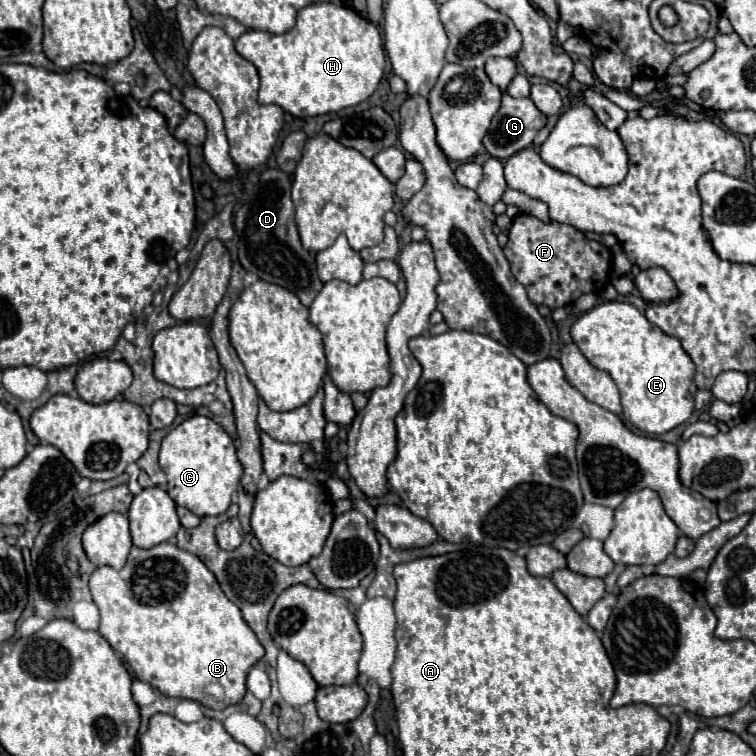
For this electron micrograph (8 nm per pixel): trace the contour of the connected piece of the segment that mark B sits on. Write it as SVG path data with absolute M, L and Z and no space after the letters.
M160 543L152 549L140 549L140 547L132 547L130 555L128 555L128 563L124 565L124 569L116 571L112 567L98 567L92 577L90 577L90 591L94 597L94 603L100 609L100 633L106 637L106 641L112 645L114 651L118 651L124 661L132 667L132 671L136 673L138 679L150 683L154 689L158 689L162 695L166 697L178 697L178 699L192 699L202 703L208 709L226 709L228 705L240 703L242 697L246 695L246 677L248 671L262 659L264 655L264 647L258 643L254 631L250 631L248 623L242 619L240 609L224 595L224 591L220 589L214 573L192 553L176 547L174 543Z

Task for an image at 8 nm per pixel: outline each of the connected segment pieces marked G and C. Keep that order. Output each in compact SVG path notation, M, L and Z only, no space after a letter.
M504 93L502 105L484 137L484 147L492 157L504 161L526 149L544 125L546 115L530 99L516 99Z
M194 415L174 427L160 447L160 467L168 477L168 495L176 505L190 509L198 517L220 515L230 503L242 477L242 465L230 435L214 419Z

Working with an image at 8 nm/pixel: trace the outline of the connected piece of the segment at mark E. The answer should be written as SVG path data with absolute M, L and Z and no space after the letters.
M606 301L598 307L590 309L588 313L580 315L574 321L572 339L594 367L604 369L612 375L612 379L618 385L620 395L622 395L622 407L624 407L622 417L626 421L630 421L634 427L638 427L640 431L650 433L650 435L662 435L690 419L690 415L694 411L694 395L698 391L694 385L694 373L696 373L694 361L684 351L680 339L666 335L660 327L650 323L644 317L644 313L640 313L632 303Z

